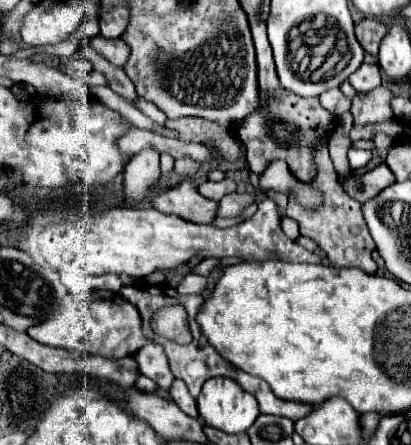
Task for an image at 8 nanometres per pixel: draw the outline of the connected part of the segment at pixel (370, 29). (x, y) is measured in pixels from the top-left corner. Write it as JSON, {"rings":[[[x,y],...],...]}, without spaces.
{"rings":[[[364,17],[360,23],[356,23],[356,37],[366,53],[378,55],[378,45],[386,33],[386,27],[382,21],[376,23],[372,17]]]}

